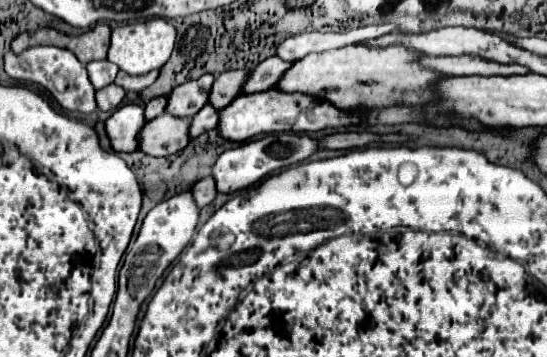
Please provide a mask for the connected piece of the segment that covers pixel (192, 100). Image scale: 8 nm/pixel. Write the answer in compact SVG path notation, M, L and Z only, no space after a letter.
M205 74L199 80L191 80L177 86L169 94L167 112L179 118L193 118L207 104L207 92L211 92L213 82L215 82L215 76Z

